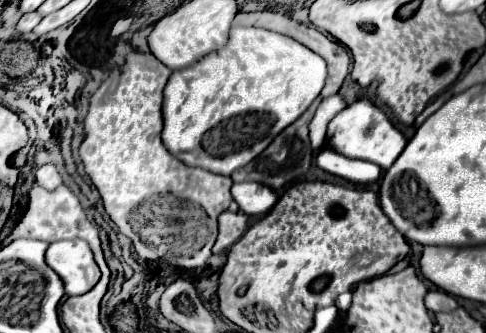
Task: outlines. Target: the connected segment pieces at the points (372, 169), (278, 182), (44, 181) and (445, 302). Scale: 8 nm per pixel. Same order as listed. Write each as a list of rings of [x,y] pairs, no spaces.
[[[323,149],[319,153],[317,165],[323,171],[327,171],[331,175],[337,175],[341,179],[347,179],[347,181],[351,181],[355,185],[371,185],[381,175],[381,167],[375,165],[375,163],[347,159],[343,155],[335,155],[335,151],[327,151],[327,149]]]
[[[317,97],[313,103],[311,103],[311,107],[295,121],[295,123],[291,123],[287,129],[283,129],[277,137],[275,137],[275,141],[271,143],[271,147],[267,147],[267,151],[263,151],[257,159],[253,159],[251,163],[247,163],[243,169],[239,169],[237,173],[231,175],[232,186],[233,183],[243,183],[243,181],[252,181],[252,179],[261,179],[261,183],[267,183],[267,185],[271,185],[271,187],[275,187],[275,189],[281,189],[283,185],[289,185],[295,177],[299,177],[299,169],[303,169],[303,173],[301,175],[305,175],[307,171],[309,171],[309,167],[311,167],[311,145],[309,145],[309,129],[307,129],[307,125],[309,125],[309,121],[311,121],[311,117],[313,117],[313,113],[315,113],[315,109],[317,109],[317,105],[321,103],[321,99]]]
[[[43,163],[43,165],[39,165],[37,171],[35,171],[35,179],[37,179],[43,187],[47,187],[47,189],[55,189],[55,187],[59,187],[59,185],[63,183],[63,181],[61,181],[61,175],[59,175],[59,171],[55,169],[53,163]]]
[[[429,291],[425,295],[425,307],[431,313],[439,313],[439,311],[449,313],[449,311],[453,311],[457,307],[457,301],[451,295],[443,293],[443,291]]]

